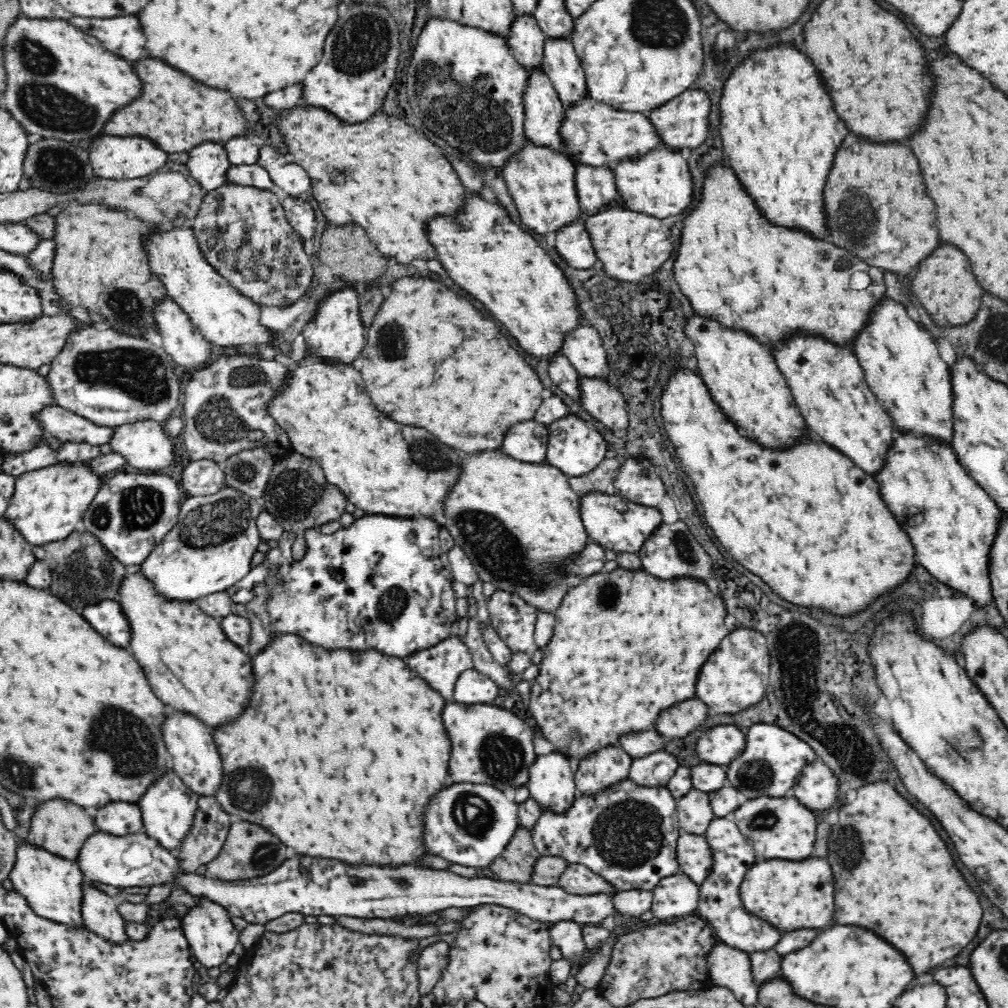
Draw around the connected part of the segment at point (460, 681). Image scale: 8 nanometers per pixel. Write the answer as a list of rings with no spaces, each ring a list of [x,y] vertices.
[[[474,667],[466,668],[459,674],[452,687],[453,702],[462,704],[486,704],[493,702],[497,696],[497,685]]]

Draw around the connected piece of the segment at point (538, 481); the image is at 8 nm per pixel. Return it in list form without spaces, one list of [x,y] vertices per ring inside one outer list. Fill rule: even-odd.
[[[498,450],[496,452],[484,452],[482,456],[468,458],[468,460],[470,460],[470,464],[466,464],[466,476],[462,476],[462,484],[458,486],[458,492],[454,492],[454,496],[449,498],[448,516],[440,518],[438,523],[442,527],[447,528],[455,539],[455,544],[464,549],[483,582],[492,582],[496,590],[508,591],[522,598],[537,613],[556,613],[558,606],[564,600],[564,596],[568,594],[568,590],[572,586],[576,586],[578,582],[584,582],[590,576],[590,574],[578,572],[578,569],[576,569],[576,566],[585,558],[586,547],[593,541],[592,536],[586,530],[585,521],[581,515],[581,502],[583,501],[581,496],[571,487],[569,477],[557,468],[548,466],[546,462],[544,464],[518,464],[516,460],[506,460],[506,456],[498,456]]]

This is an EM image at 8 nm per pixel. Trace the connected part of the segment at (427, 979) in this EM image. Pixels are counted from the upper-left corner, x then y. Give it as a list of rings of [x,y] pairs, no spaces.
[[[440,940],[423,950],[418,969],[421,980],[419,988],[421,996],[433,992],[433,988],[446,972],[451,961],[451,946],[452,944]]]

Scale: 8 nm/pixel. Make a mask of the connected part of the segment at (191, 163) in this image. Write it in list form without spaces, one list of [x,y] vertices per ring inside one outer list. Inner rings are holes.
[[[205,144],[189,153],[186,164],[190,176],[205,193],[217,191],[229,182],[229,170],[233,165],[225,148],[220,144]]]

